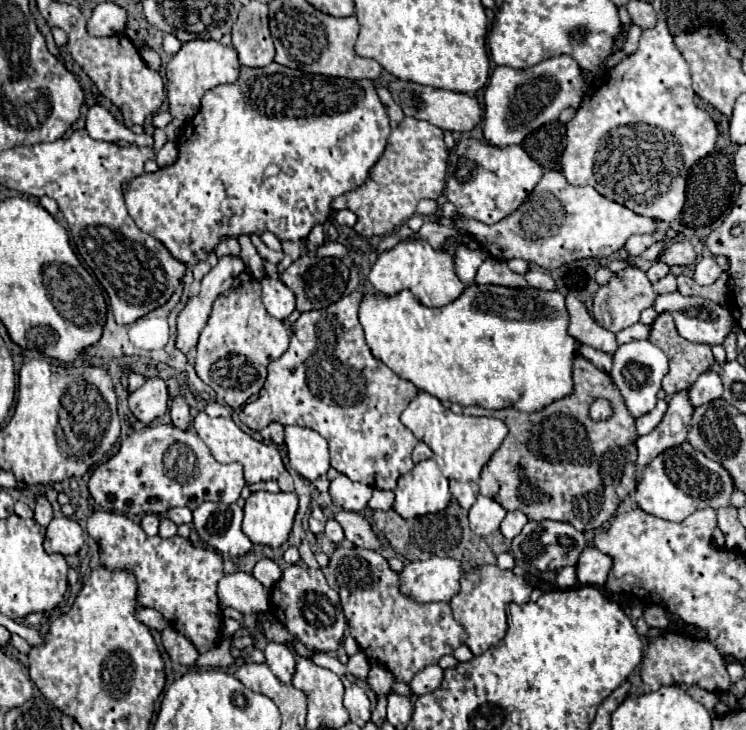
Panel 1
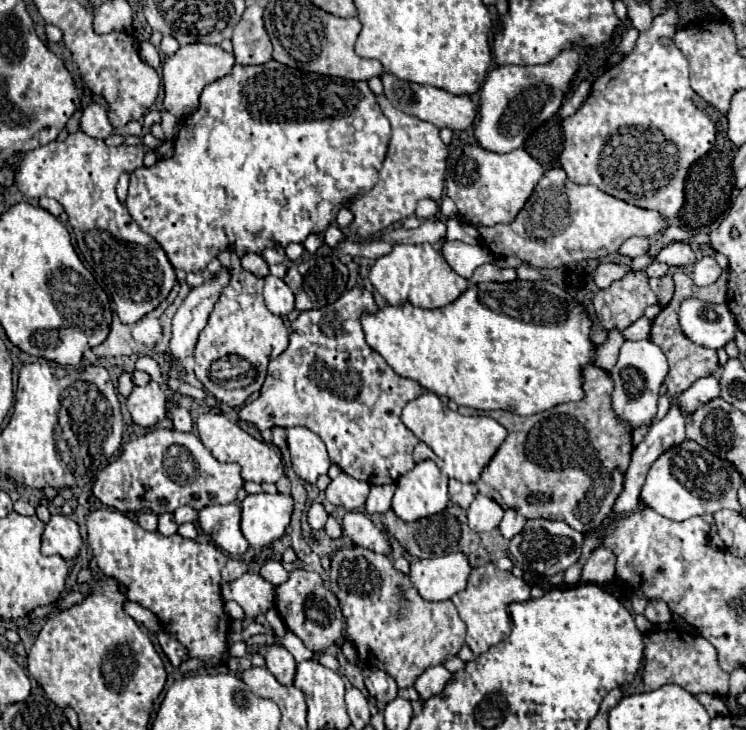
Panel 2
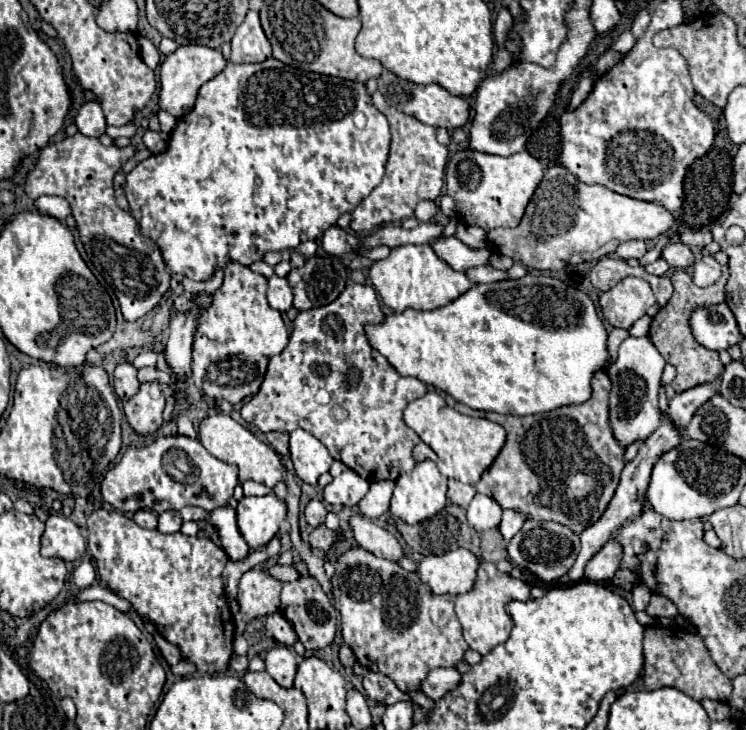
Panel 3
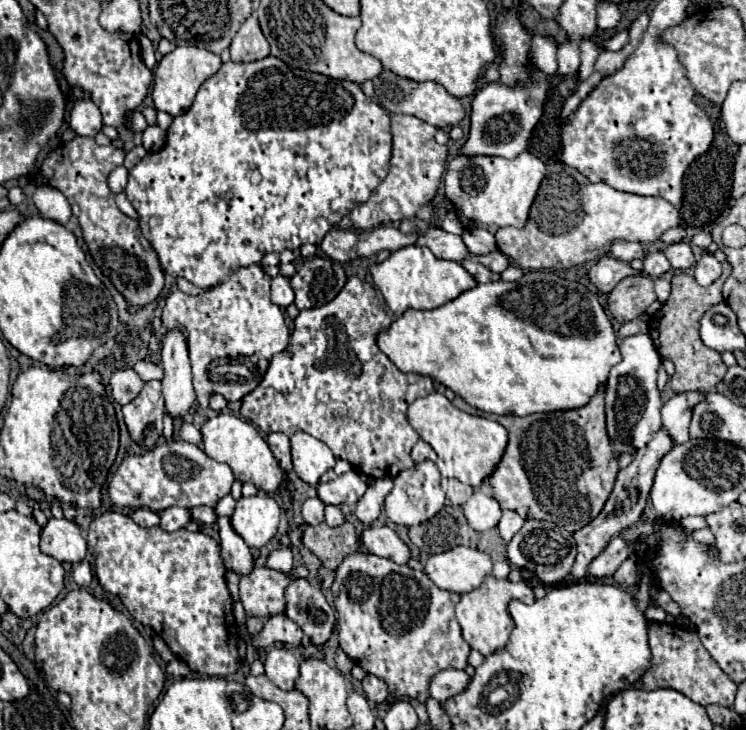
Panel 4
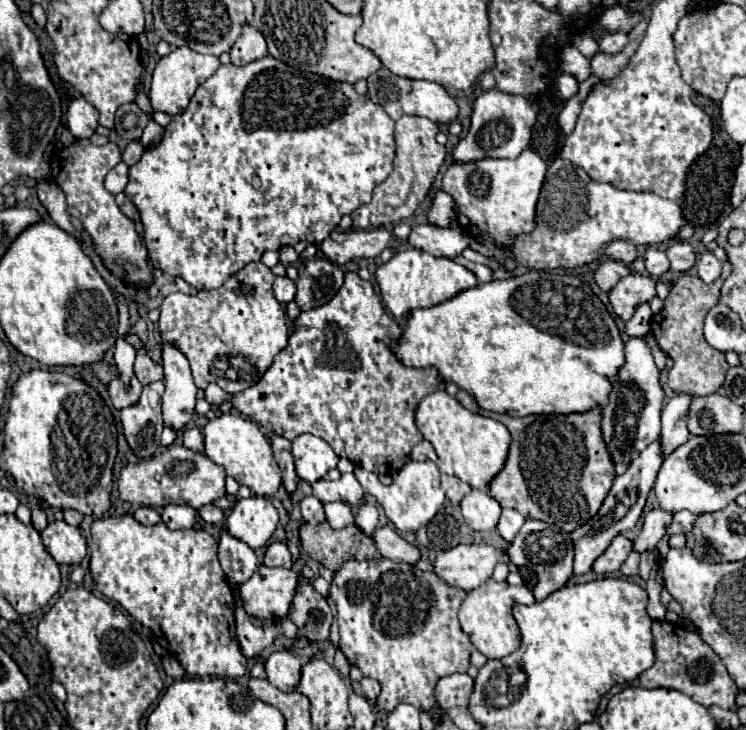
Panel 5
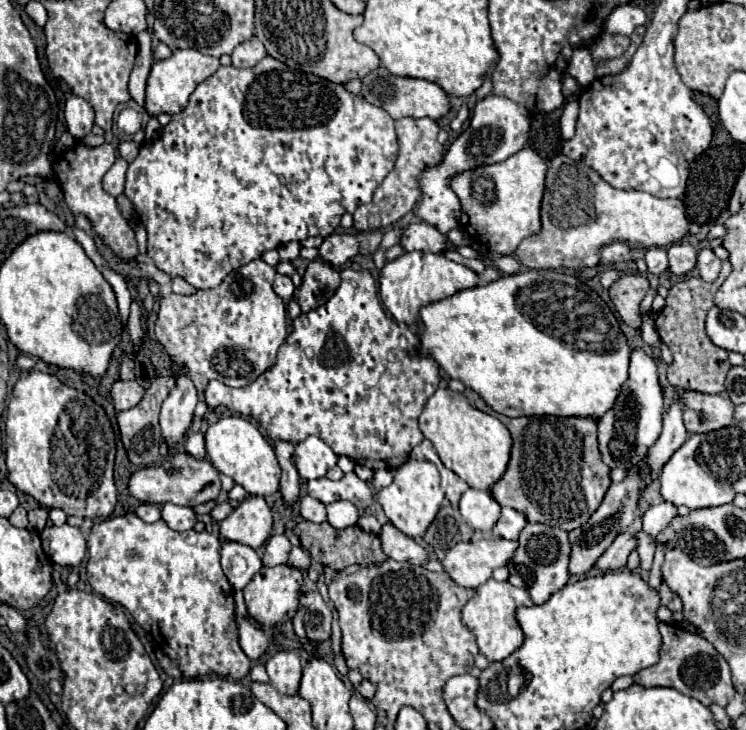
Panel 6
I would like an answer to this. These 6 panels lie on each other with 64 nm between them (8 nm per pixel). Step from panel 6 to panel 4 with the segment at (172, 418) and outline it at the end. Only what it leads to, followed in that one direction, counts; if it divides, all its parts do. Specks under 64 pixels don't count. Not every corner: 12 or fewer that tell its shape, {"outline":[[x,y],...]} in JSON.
{"outline":[[172,328],[162,342],[166,410],[186,416],[196,402],[188,340]]}

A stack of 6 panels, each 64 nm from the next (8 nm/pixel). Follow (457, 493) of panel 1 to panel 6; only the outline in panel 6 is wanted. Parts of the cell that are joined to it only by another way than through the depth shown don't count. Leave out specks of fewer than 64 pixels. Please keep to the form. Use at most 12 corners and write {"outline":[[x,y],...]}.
{"outline":[[446,467],[440,477],[446,498],[456,506],[468,484]]}

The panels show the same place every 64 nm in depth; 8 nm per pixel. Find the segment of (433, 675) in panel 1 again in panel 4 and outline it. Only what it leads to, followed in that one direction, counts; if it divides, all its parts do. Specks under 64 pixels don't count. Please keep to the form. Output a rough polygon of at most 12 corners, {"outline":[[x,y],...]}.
{"outline":[[440,670],[430,678],[430,696],[448,700],[468,686],[464,670]]}

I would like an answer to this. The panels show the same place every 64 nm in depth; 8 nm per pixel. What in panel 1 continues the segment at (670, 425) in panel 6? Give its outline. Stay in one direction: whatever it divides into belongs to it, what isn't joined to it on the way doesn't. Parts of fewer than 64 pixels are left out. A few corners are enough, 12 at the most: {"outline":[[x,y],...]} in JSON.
{"outline":[[706,370],[690,388],[694,406],[722,398],[722,378]]}

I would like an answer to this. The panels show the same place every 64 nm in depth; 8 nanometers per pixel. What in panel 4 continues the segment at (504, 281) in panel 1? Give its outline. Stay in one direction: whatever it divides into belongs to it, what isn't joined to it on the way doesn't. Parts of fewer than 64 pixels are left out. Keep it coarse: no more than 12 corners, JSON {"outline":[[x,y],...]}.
{"outline":[[466,262],[468,270],[476,282],[494,282],[500,278],[498,272],[488,270],[478,262]]}

